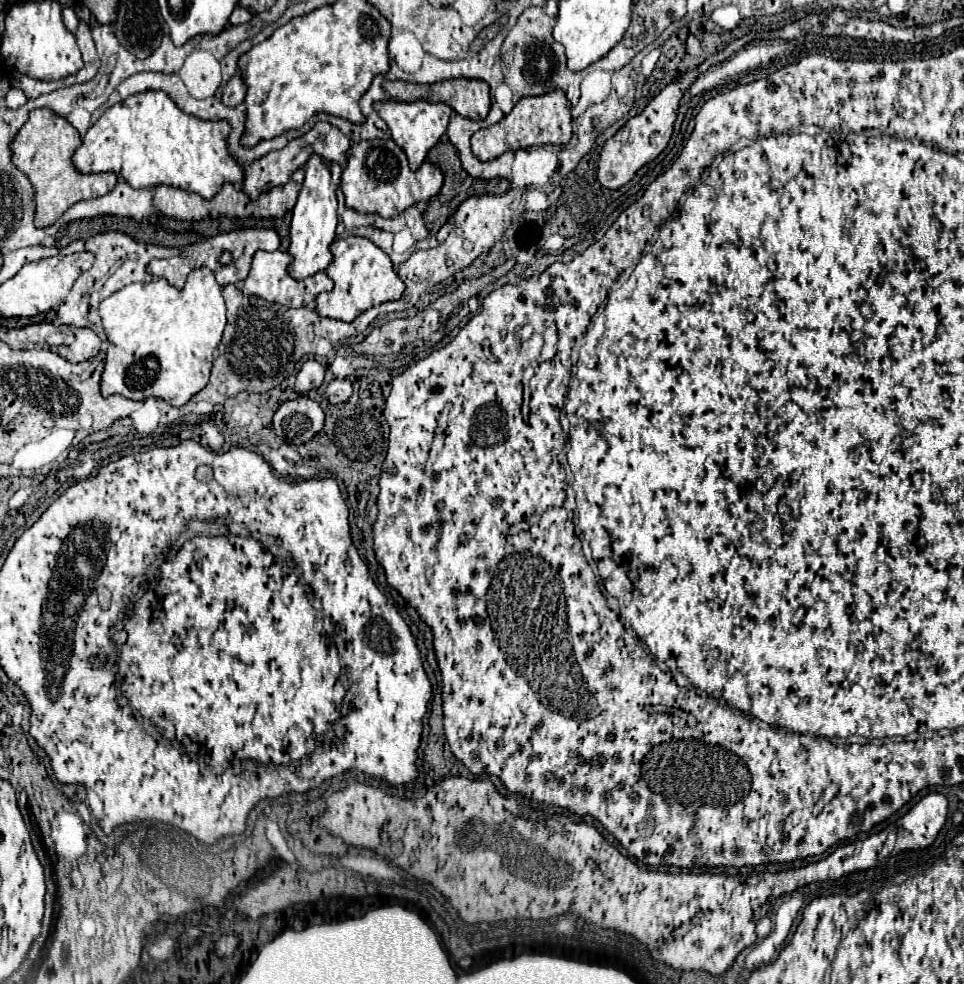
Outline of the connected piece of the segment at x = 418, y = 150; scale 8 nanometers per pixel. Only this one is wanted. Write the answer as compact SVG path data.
M378 101L374 105L374 109L384 119L384 123L388 125L390 135L396 141L396 145L400 145L404 149L412 171L416 171L422 165L428 151L446 133L446 127L448 127L448 121L450 121L450 115L452 115L452 109L446 103L428 103L428 101L412 101L412 103Z

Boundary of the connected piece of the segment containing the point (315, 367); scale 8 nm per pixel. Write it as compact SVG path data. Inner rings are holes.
M308 359L308 361L302 365L302 369L298 371L298 375L296 375L294 391L300 393L300 395L304 395L304 393L308 393L310 389L320 387L322 381L324 381L324 367L322 367L318 361Z

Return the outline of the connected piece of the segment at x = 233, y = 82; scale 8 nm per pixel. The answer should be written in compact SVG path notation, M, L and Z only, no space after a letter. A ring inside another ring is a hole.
M236 73L222 89L222 103L228 107L236 107L244 101L244 97L246 97L246 85L244 85L240 73Z

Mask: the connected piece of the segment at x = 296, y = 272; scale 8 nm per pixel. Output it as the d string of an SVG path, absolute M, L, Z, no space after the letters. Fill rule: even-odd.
M312 155L304 167L306 177L296 201L296 207L292 211L292 223L290 223L290 246L288 253L294 257L294 261L288 267L288 273L292 279L304 279L318 271L324 271L332 263L330 243L336 237L336 193L330 181L330 171L324 165L320 155Z

